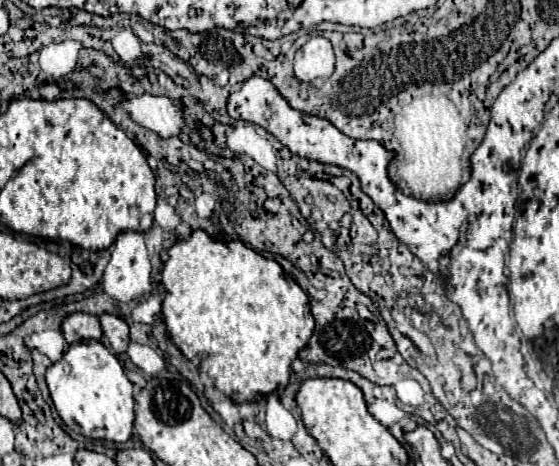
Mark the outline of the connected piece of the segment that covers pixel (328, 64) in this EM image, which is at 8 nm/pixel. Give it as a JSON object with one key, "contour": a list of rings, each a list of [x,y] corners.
{"contour":[[[317,35],[311,37],[297,53],[295,53],[295,77],[299,81],[315,81],[319,77],[327,79],[335,69],[335,53],[331,43]]]}

